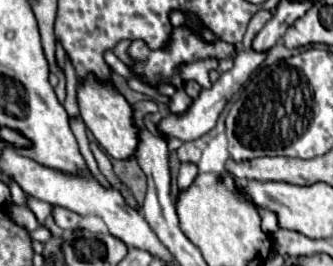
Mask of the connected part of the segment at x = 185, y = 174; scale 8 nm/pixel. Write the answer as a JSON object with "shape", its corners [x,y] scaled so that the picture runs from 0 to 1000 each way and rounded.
{"shape":[[[550,613],[538,635],[538,665],[532,665],[532,703],[538,718],[568,711],[568,695],[580,688],[580,673],[592,665],[592,620],[580,613]]]}

